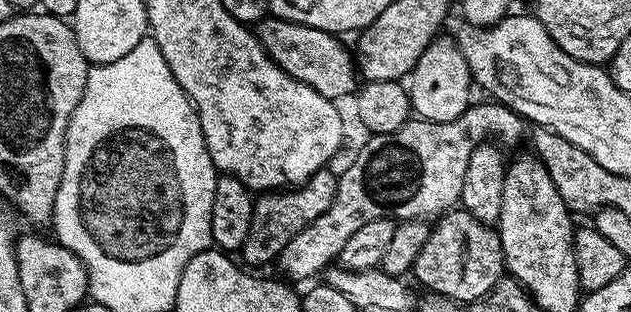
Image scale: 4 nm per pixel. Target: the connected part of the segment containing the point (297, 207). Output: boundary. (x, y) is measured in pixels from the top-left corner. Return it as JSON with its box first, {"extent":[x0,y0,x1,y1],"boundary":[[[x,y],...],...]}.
{"extent":[242,167,338,266],"boundary":[[[328,167],[320,169],[305,185],[262,193],[253,200],[250,235],[246,235],[242,250],[245,266],[268,265],[271,261],[273,264],[279,258],[282,247],[286,247],[286,243],[290,243],[298,231],[310,227],[318,215],[326,215],[326,211],[330,211],[330,203],[334,203],[338,191],[337,174],[332,174],[330,170]]]}

